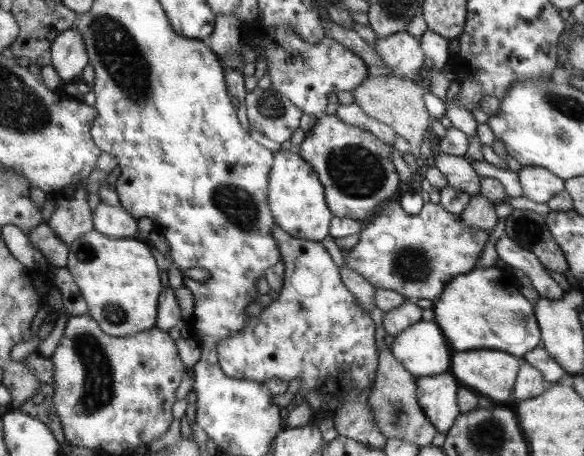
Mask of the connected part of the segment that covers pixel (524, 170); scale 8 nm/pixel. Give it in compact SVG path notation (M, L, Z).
M521 167L516 175L522 187L523 196L538 204L544 204L558 192L565 190L565 181L561 177L554 176L554 173L548 172L546 168Z

